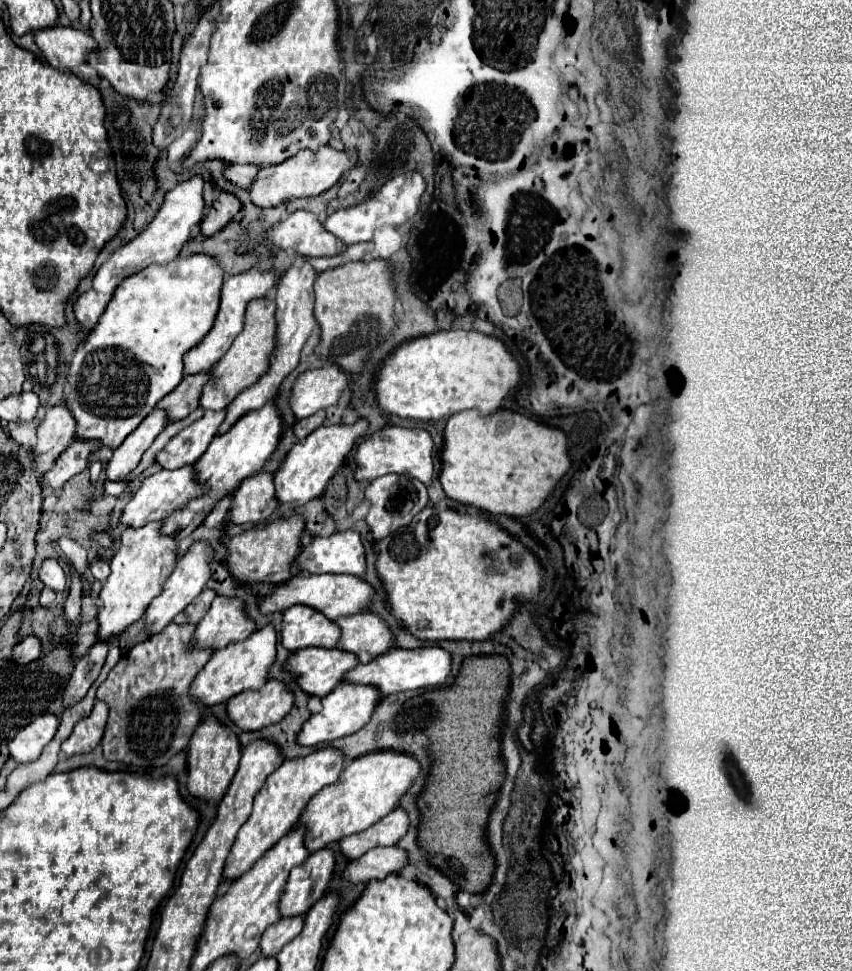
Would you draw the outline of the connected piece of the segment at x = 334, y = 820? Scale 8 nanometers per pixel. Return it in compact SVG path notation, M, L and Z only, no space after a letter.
M375 751L353 759L345 767L343 775L335 783L323 787L305 807L299 825L303 823L307 827L307 847L311 851L323 849L333 841L359 833L381 821L395 807L399 807L401 797L413 787L419 773L421 763L401 751Z

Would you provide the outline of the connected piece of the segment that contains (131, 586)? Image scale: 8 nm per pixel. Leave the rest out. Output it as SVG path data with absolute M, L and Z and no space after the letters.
M151 521L143 527L127 527L121 535L121 547L111 557L111 575L107 577L103 589L101 589L101 605L99 605L99 639L107 641L111 635L123 633L133 621L141 619L147 603L159 591L163 591L163 585L171 571L177 565L179 557L179 545L177 535L161 535L161 521Z

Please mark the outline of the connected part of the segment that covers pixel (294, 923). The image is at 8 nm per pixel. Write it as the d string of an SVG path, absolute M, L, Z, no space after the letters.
M281 917L277 923L267 927L261 937L261 953L263 955L277 955L285 943L295 939L303 929L303 917Z

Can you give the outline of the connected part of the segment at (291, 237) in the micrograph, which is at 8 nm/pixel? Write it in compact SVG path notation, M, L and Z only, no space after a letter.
M295 211L285 221L277 223L267 235L273 245L281 249L293 249L297 255L305 257L335 257L341 255L347 245L339 243L323 223L311 211Z

